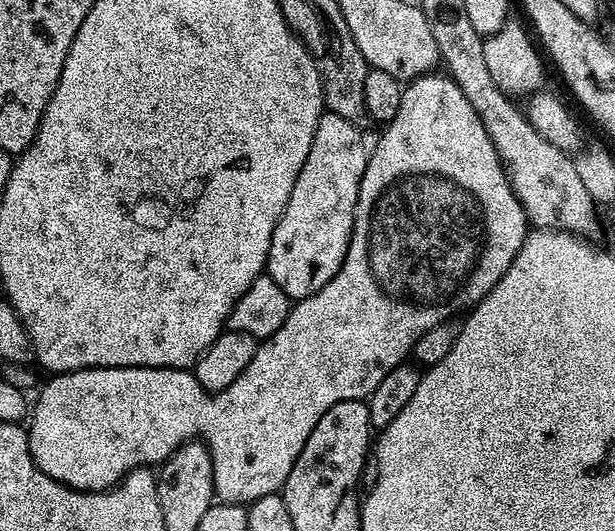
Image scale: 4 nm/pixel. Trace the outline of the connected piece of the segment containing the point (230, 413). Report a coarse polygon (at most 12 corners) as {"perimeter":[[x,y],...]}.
{"perimeter":[[445,73],[369,151],[344,264],[211,394],[47,377],[52,480],[185,442],[218,502],[277,494],[332,404],[477,306],[528,233]]}

